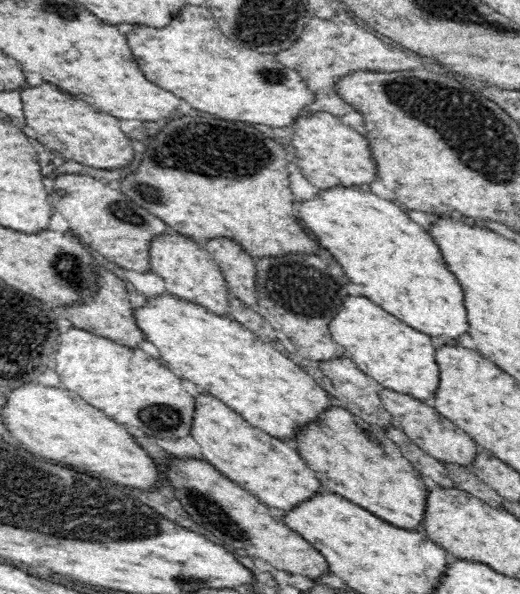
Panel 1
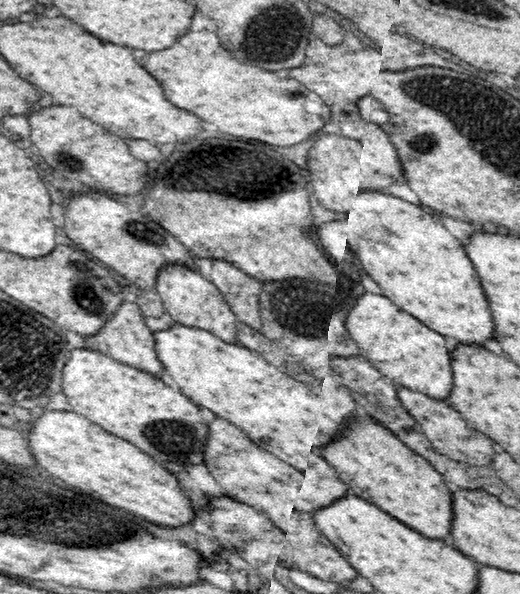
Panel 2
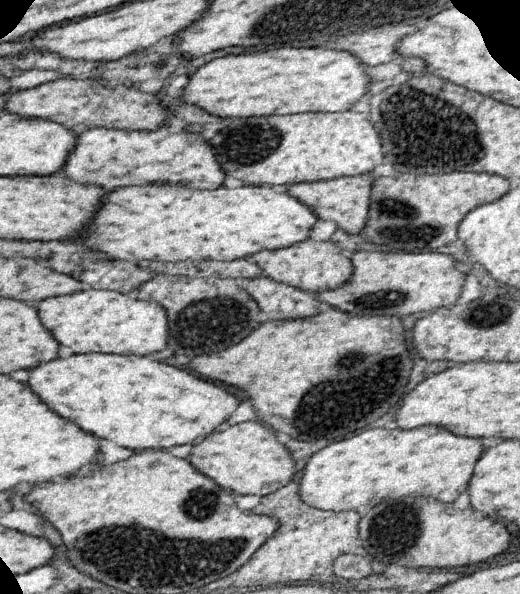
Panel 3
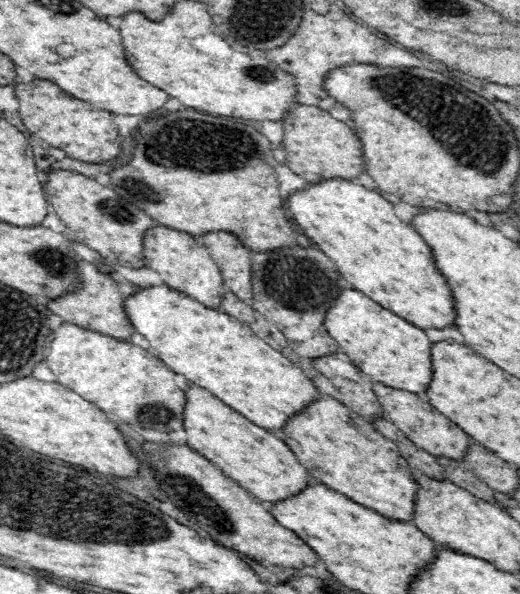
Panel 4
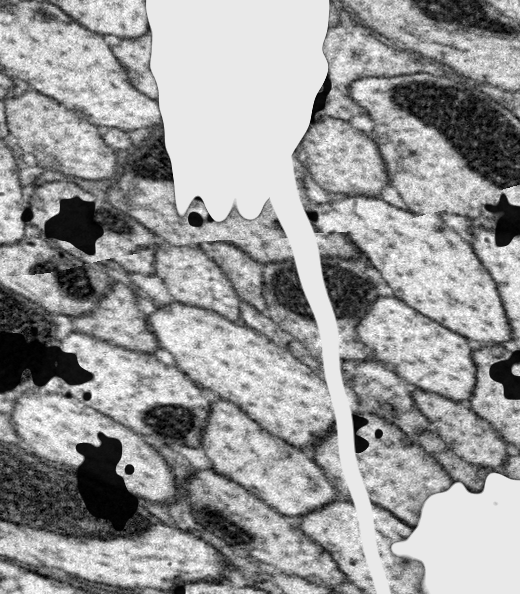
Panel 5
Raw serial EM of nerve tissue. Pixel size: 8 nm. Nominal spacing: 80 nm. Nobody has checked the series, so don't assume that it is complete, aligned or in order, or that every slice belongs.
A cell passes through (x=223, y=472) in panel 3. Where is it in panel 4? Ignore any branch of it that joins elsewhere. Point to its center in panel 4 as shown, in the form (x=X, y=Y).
(x=317, y=146)

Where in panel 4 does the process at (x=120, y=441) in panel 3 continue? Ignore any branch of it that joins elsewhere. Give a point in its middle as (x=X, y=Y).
(x=387, y=260)

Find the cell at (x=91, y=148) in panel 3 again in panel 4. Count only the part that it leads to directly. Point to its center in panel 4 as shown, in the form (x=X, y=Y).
(x=258, y=461)

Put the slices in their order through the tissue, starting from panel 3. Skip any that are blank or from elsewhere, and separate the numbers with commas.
3, 2, 5, 1, 4

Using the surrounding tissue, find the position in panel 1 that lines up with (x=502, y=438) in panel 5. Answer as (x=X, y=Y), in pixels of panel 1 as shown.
(x=475, y=442)

